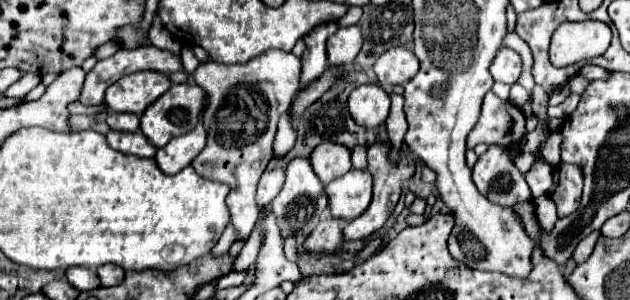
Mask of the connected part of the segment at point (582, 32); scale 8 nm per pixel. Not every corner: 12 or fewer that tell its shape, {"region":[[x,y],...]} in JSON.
{"region":[[565,22],[551,40],[551,62],[569,66],[611,44],[605,22]]}

